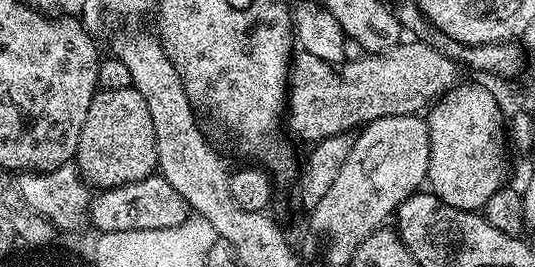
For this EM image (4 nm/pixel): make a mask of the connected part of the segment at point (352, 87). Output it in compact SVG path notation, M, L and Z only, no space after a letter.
M401 41L387 51L363 54L358 60L341 64L340 70L299 50L290 64L284 123L295 140L307 139L307 144L313 145L324 137L353 132L373 119L416 115L459 82L458 71L459 64L444 53L436 53L436 49L417 41Z

